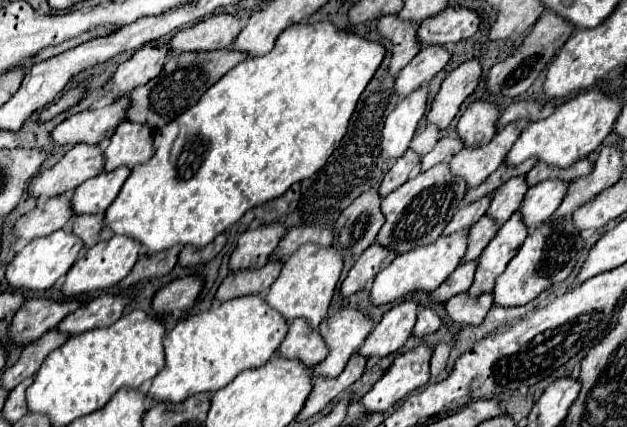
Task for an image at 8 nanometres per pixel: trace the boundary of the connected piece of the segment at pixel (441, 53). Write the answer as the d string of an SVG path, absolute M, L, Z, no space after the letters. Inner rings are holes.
M432 44L422 48L408 66L404 66L396 78L396 92L400 98L406 98L410 92L414 92L414 88L420 88L422 84L428 84L434 74L438 74L450 60L452 52L446 46L440 44Z

